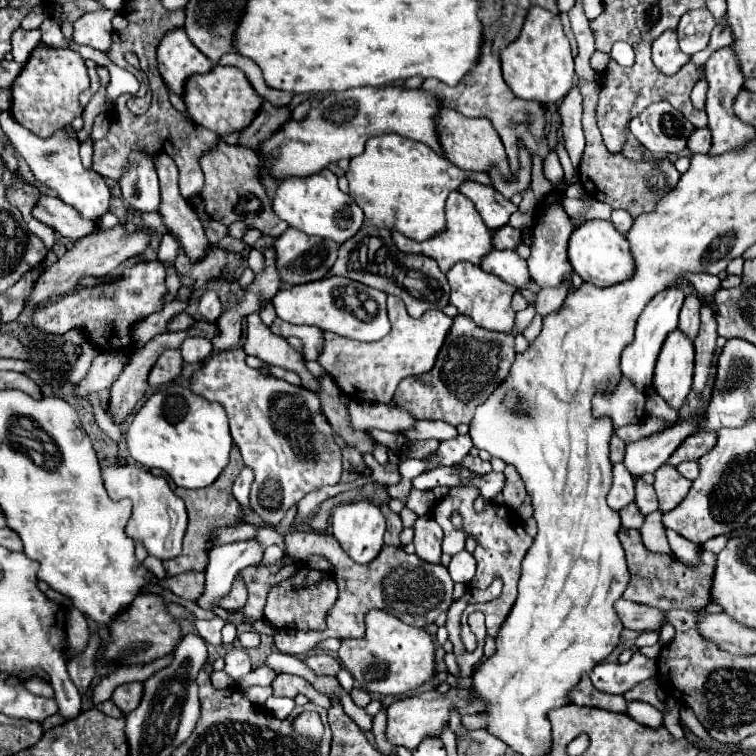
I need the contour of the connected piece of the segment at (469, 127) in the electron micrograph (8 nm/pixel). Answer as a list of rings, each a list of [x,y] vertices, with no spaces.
[[[440,107],[438,115],[436,115],[436,131],[438,131],[438,141],[440,141],[446,157],[452,163],[456,163],[460,169],[464,169],[464,171],[486,171],[494,165],[498,165],[504,175],[508,173],[508,159],[504,153],[504,145],[496,133],[496,129],[490,125],[490,121],[470,119],[458,111]]]

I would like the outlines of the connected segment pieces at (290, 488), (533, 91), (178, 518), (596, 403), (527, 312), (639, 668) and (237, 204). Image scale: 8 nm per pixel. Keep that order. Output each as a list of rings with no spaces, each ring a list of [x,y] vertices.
[[[240,347],[214,353],[210,361],[194,373],[190,389],[208,401],[220,403],[226,409],[232,439],[240,447],[244,465],[254,471],[254,481],[250,487],[250,507],[266,525],[276,527],[284,519],[290,505],[296,505],[304,495],[326,485],[340,483],[342,455],[340,447],[334,441],[334,431],[322,413],[318,393],[286,383],[276,377],[262,377],[260,371],[250,369],[244,359],[246,353]]]
[[[532,7],[528,11],[520,37],[500,53],[500,61],[504,81],[512,93],[522,99],[542,101],[542,105],[556,103],[576,85],[574,59],[570,55],[570,43],[562,31],[560,17],[542,7]]]
[[[110,465],[108,469],[102,471],[102,479],[110,499],[114,501],[130,499],[134,505],[132,517],[126,525],[126,535],[132,541],[142,543],[148,555],[154,555],[158,559],[174,559],[182,551],[182,539],[188,527],[188,515],[184,501],[172,493],[166,479],[154,477],[136,465],[122,465],[122,467]]]
[[[622,377],[610,397],[602,397],[602,395],[594,397],[592,411],[596,417],[608,415],[614,427],[624,427],[644,419],[644,403],[646,403],[646,393],[636,391],[632,381]]]
[[[532,301],[524,311],[520,311],[520,313],[516,315],[516,327],[514,327],[512,335],[516,335],[516,333],[524,331],[524,329],[528,327],[528,323],[532,321],[532,317],[534,317],[534,315],[536,315],[536,309],[534,309],[534,301]]]
[[[636,651],[626,665],[612,661],[596,665],[594,671],[590,673],[590,679],[596,689],[604,693],[622,695],[636,683],[650,679],[654,673],[656,673],[656,659],[648,659]]]
[[[220,137],[218,145],[214,145],[210,153],[204,153],[200,157],[200,169],[206,177],[206,185],[200,197],[204,199],[204,207],[212,219],[224,225],[232,225],[240,219],[250,227],[260,229],[268,237],[280,237],[288,229],[286,221],[278,219],[270,207],[266,189],[258,177],[258,155],[252,149],[242,149],[242,145],[230,145]]]

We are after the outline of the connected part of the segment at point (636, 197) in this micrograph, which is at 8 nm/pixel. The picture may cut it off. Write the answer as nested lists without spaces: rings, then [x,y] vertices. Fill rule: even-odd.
[[[578,81],[578,89],[584,97],[584,111],[582,111],[582,127],[586,135],[586,149],[580,163],[580,183],[586,189],[586,193],[602,203],[612,205],[612,209],[626,209],[632,213],[632,217],[638,217],[642,213],[648,213],[654,209],[654,205],[674,189],[674,185],[680,181],[680,173],[670,163],[670,159],[652,159],[652,161],[632,161],[624,157],[622,153],[610,153],[602,141],[602,135],[596,127],[594,111],[598,103],[600,87],[592,81]]]

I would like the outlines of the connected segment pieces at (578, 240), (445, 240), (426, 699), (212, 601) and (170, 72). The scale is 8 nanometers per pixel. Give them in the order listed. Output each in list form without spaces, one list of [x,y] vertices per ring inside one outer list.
[[[586,221],[578,225],[568,241],[568,261],[572,269],[588,283],[594,283],[598,287],[608,287],[618,281],[624,281],[634,271],[634,261],[630,255],[630,245],[618,229],[614,229],[612,221]]]
[[[452,191],[448,195],[448,207],[446,207],[446,229],[442,233],[436,233],[434,237],[426,239],[426,241],[410,241],[406,237],[402,237],[402,233],[392,231],[394,243],[400,251],[404,253],[418,253],[418,255],[428,255],[432,259],[438,261],[440,271],[448,271],[452,265],[456,265],[458,261],[470,261],[470,263],[480,263],[480,259],[492,249],[490,243],[490,229],[484,225],[484,221],[480,219],[474,203],[462,195],[460,191]]]
[[[454,687],[446,695],[440,695],[436,691],[428,693],[416,693],[406,699],[398,699],[388,705],[388,723],[386,723],[386,739],[396,745],[396,747],[406,747],[406,749],[416,749],[418,743],[428,737],[428,735],[440,735],[444,723],[448,723],[448,711],[450,707],[458,707],[458,711],[464,713],[478,713],[482,711],[482,703],[472,697],[470,689]]]
[[[254,539],[214,547],[206,565],[204,593],[196,599],[196,605],[204,611],[214,611],[232,589],[238,571],[242,571],[248,565],[256,565],[262,559],[262,553],[264,551]]]
[[[172,29],[166,33],[162,43],[158,43],[156,55],[162,79],[178,95],[182,95],[184,81],[190,75],[208,73],[214,67],[214,63],[186,37],[184,29]]]

